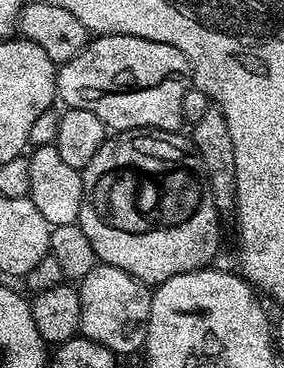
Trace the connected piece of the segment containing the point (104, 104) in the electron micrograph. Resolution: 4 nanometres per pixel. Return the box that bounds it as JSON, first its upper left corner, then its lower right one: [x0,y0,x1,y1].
[57,35,191,132]

